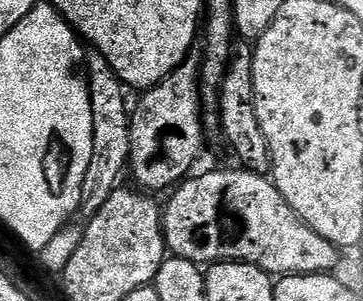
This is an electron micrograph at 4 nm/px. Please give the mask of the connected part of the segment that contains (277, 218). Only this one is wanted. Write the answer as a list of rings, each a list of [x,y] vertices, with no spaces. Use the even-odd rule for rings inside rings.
[[[243,167],[216,169],[201,177],[189,176],[171,190],[172,198],[162,209],[164,219],[164,244],[173,257],[190,259],[197,263],[218,261],[245,261],[265,269],[270,275],[293,273],[331,274],[340,261],[341,250],[330,239],[322,239],[318,231],[309,225],[286,203],[284,196],[263,173],[252,173]]]

